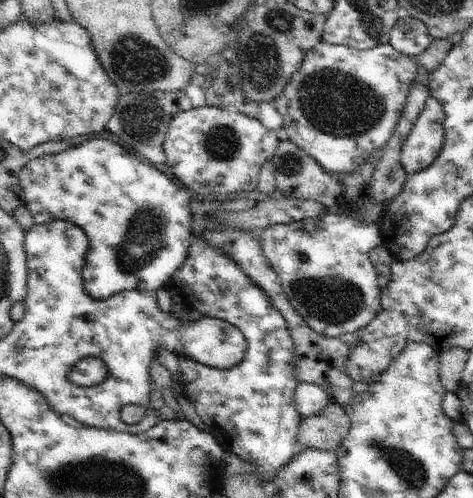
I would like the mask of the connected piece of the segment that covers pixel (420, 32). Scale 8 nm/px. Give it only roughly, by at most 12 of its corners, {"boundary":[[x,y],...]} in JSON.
{"boundary":[[404,17],[394,24],[389,43],[417,57],[432,44],[421,20]]}

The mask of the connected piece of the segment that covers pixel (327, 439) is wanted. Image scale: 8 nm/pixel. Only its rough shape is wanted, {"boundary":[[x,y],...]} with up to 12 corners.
{"boundary":[[339,404],[299,424],[305,449],[335,451],[350,430]]}

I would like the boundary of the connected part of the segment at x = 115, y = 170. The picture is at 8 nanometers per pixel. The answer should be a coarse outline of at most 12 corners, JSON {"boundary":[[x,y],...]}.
{"boundary":[[109,139],[20,170],[36,225],[86,233],[84,292],[154,292],[191,192]]}

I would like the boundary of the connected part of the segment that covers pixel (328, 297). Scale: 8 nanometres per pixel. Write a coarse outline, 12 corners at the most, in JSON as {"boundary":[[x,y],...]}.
{"boundary":[[378,223],[260,230],[288,302],[328,338],[380,312]]}

